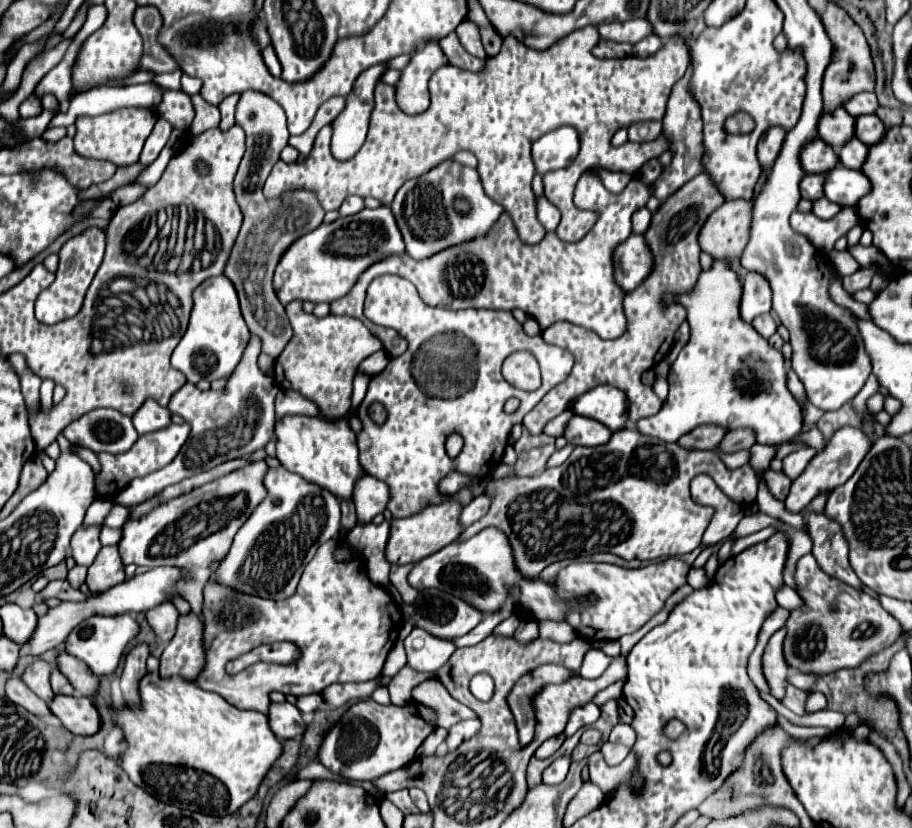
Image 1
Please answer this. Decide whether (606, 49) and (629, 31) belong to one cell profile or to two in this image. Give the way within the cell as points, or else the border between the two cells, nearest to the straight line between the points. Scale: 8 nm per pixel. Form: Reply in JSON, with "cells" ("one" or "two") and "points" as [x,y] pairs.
{"cells":"two","points":[[600,39],[612,40],[613,42],[620,43],[629,43],[633,45]]}

